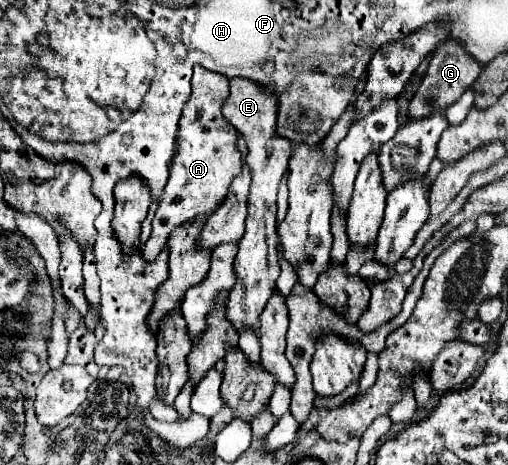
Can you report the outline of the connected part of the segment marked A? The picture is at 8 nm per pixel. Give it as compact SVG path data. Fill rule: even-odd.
M194 65L192 93L184 105L180 117L180 129L176 139L176 153L170 163L170 179L164 187L160 205L152 221L152 235L142 247L142 257L154 261L164 249L168 235L182 223L192 221L196 215L210 215L226 199L228 187L242 169L242 155L236 147L238 131L222 115L222 103L228 95L228 79L220 73L212 73L202 65Z

